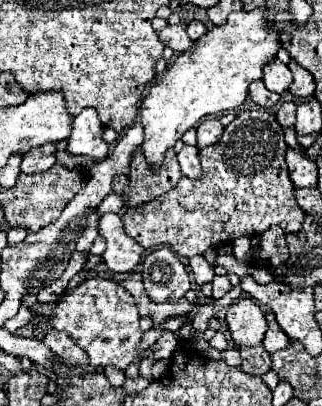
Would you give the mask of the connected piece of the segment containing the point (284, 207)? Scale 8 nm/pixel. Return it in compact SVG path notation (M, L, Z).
M265 110L241 112L225 128L219 144L199 150L203 174L197 180L183 176L173 190L165 192L151 204L143 204L141 208L129 208L123 214L125 232L147 250L167 246L177 256L183 258L193 258L197 254L203 254L207 248L217 248L219 244L231 244L241 236L253 236L257 232L265 232L275 224L281 226L285 234L299 232L305 212L295 202L293 184L289 180L289 172L285 164L285 152L287 152L287 144L283 138L281 124L275 120L271 112Z

